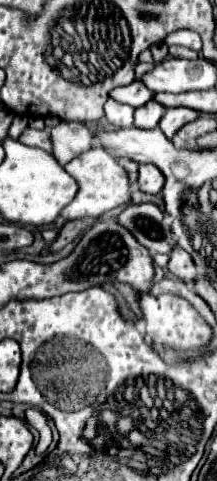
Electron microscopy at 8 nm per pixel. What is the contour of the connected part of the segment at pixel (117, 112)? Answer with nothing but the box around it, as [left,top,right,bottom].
[105,100,133,128]

